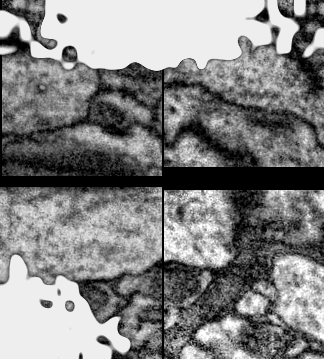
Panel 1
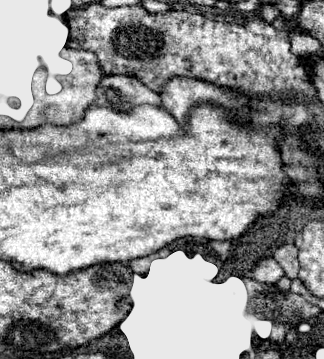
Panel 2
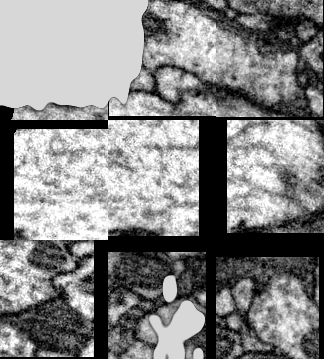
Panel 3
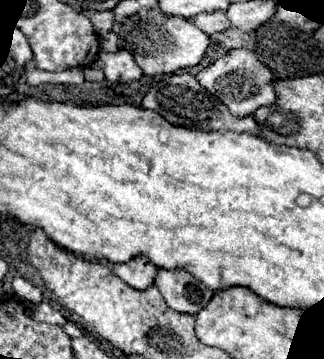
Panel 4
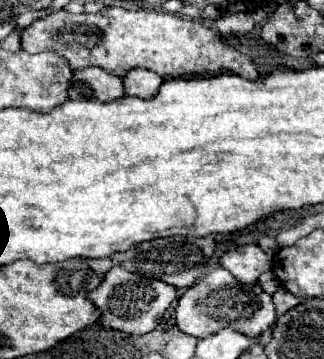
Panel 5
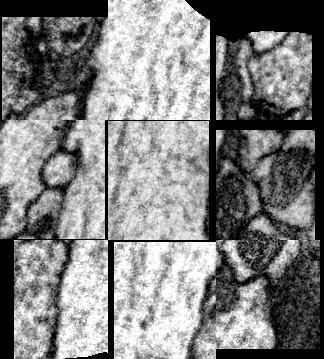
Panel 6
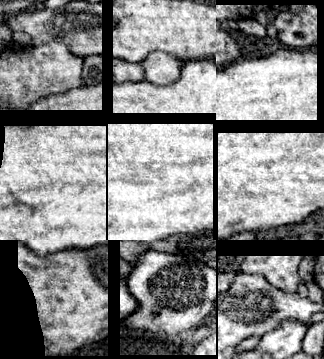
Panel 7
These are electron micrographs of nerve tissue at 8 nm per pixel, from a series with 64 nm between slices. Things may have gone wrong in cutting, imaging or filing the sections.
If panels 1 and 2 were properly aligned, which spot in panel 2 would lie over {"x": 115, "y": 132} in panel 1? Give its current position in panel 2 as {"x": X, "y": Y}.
{"x": 127, "y": 120}

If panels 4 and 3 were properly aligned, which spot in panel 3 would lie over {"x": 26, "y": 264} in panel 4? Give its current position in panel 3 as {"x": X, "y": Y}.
{"x": 278, "y": 68}

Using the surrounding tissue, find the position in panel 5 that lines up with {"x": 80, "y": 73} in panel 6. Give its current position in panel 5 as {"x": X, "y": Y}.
{"x": 250, "y": 59}

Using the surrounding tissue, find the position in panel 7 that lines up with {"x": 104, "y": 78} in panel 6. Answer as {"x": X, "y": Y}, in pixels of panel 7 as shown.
{"x": 271, "y": 77}

